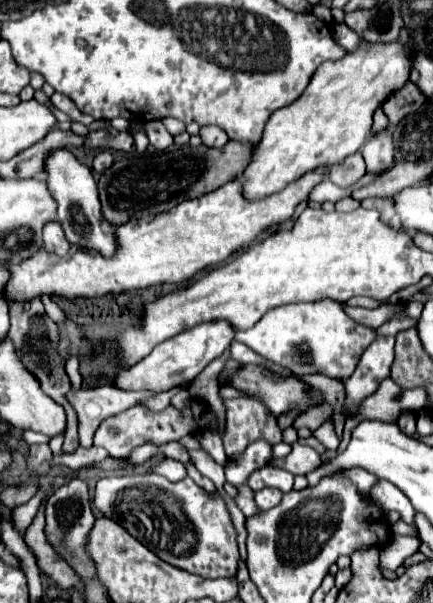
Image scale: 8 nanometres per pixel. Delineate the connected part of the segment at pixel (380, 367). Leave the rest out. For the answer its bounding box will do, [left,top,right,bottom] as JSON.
[343,336,395,412]

